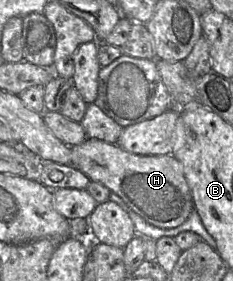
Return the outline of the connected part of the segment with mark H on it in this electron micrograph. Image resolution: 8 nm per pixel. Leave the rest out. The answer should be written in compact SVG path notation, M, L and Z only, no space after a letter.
M87 138L71 147L71 164L91 181L99 182L123 201L146 222L160 228L183 224L194 210L193 197L184 176L183 166L172 154L140 155L117 144Z

